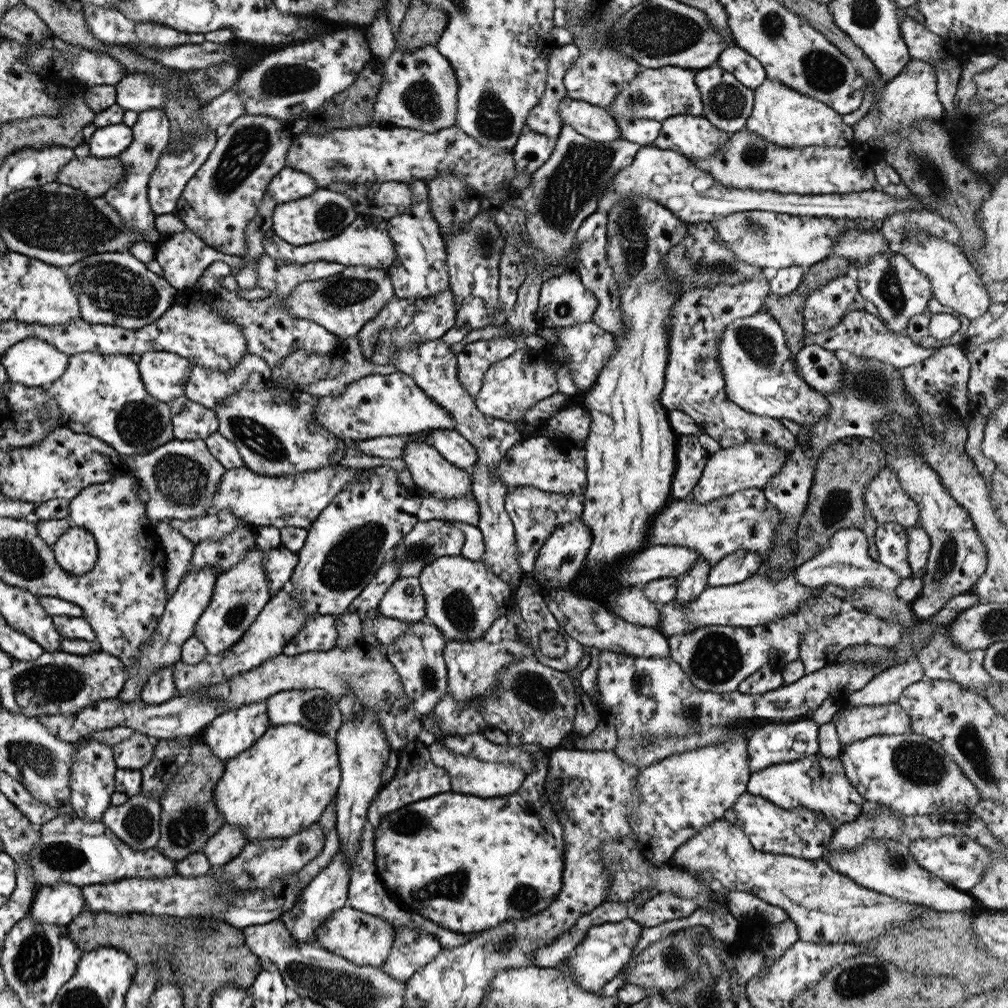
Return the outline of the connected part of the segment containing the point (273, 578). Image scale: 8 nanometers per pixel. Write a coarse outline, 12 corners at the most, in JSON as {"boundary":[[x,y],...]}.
{"boundary":[[281,544],[264,564],[272,596],[289,584],[298,555]]}

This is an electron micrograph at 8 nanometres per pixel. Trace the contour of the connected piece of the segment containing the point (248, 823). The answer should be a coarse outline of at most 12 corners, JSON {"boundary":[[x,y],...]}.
{"boundary":[[270,726],[225,762],[214,805],[249,843],[337,799],[332,735]]}

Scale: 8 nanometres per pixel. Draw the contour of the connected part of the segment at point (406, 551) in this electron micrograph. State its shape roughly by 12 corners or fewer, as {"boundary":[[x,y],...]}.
{"boundary":[[448,520],[420,521],[392,549],[399,578],[458,556],[465,536]]}

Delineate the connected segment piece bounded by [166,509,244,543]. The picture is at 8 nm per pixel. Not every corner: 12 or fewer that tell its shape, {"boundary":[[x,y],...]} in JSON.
{"boundary":[[228,509],[199,519],[167,519],[192,542],[219,541],[240,523]]}

